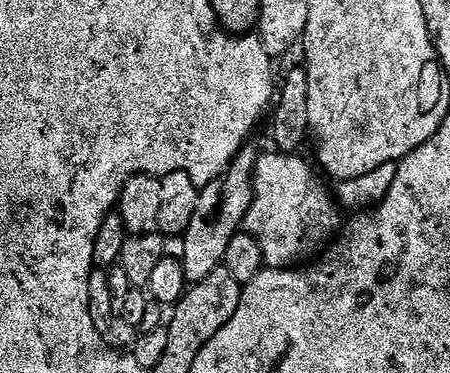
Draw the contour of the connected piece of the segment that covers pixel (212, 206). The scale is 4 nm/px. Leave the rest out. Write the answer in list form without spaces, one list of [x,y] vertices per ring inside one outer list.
[[[245,145],[232,164],[213,183],[200,188],[194,217],[190,217],[190,225],[182,236],[182,262],[189,284],[210,277],[210,273],[214,273],[214,269],[223,264],[226,249],[230,249],[230,241],[243,228],[244,218],[252,204],[252,174],[256,172],[257,158],[258,151],[252,145]]]

